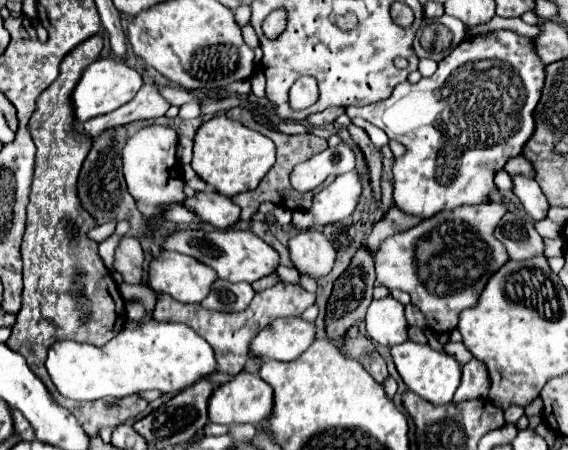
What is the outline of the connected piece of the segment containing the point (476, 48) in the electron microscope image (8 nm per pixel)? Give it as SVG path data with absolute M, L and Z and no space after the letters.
M499 30L485 38L463 40L449 56L437 64L437 72L417 84L399 84L387 100L367 106L349 106L349 118L365 118L381 128L389 138L401 142L407 154L395 160L395 204L405 214L431 218L441 210L461 204L481 204L495 190L493 176L513 156L521 154L525 140L533 134L533 110L545 82L545 66L533 52L533 40L513 30Z

